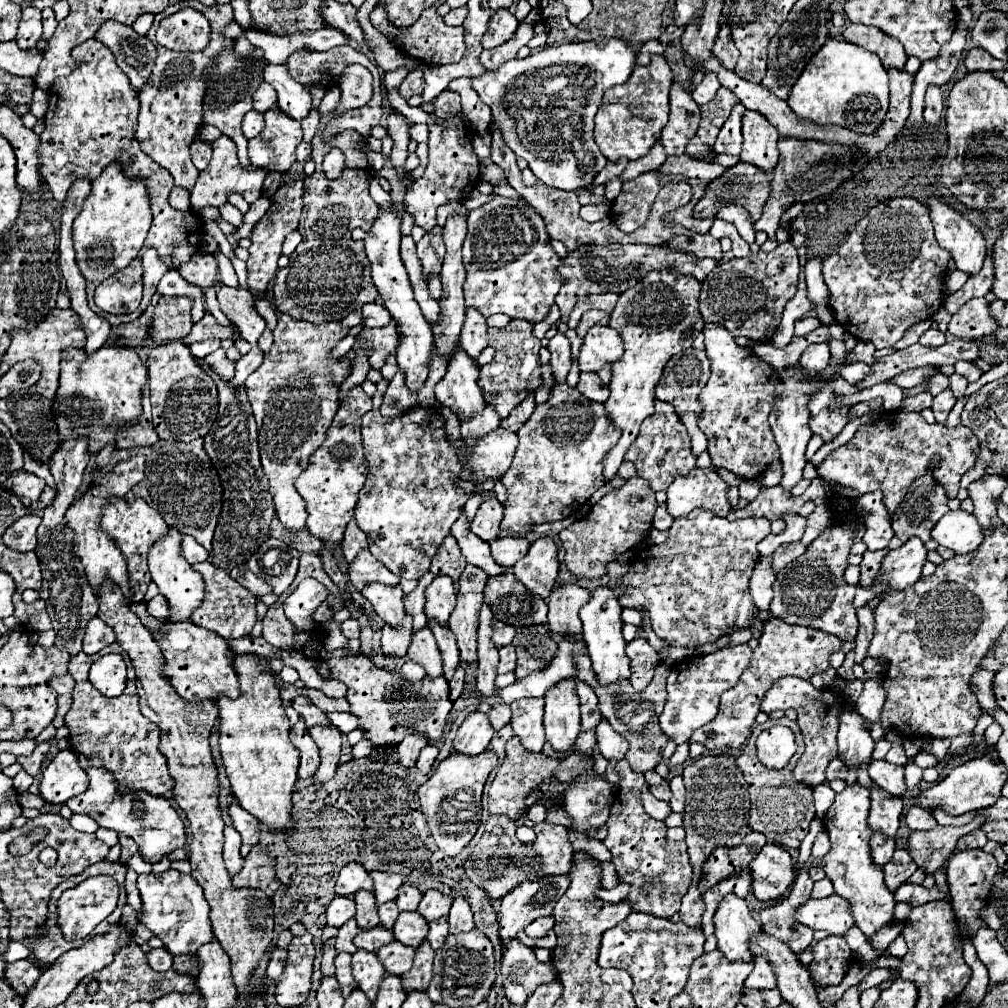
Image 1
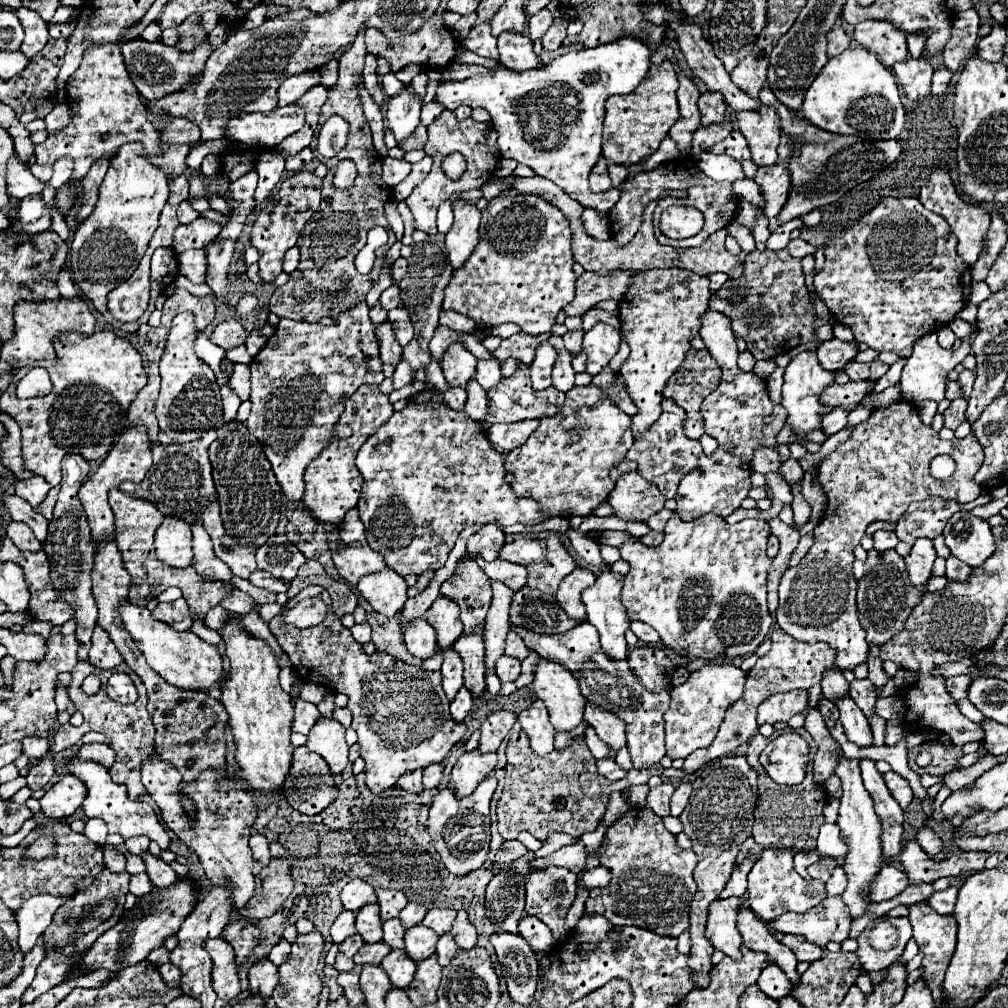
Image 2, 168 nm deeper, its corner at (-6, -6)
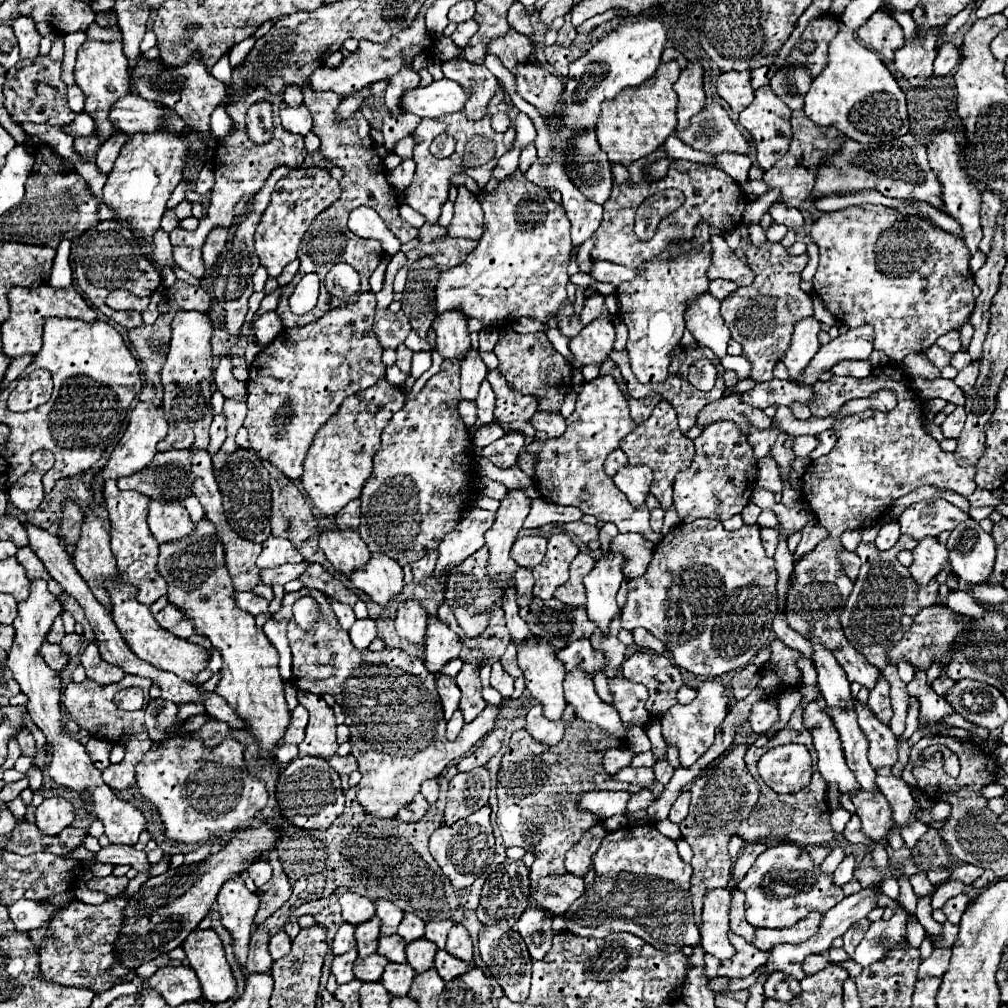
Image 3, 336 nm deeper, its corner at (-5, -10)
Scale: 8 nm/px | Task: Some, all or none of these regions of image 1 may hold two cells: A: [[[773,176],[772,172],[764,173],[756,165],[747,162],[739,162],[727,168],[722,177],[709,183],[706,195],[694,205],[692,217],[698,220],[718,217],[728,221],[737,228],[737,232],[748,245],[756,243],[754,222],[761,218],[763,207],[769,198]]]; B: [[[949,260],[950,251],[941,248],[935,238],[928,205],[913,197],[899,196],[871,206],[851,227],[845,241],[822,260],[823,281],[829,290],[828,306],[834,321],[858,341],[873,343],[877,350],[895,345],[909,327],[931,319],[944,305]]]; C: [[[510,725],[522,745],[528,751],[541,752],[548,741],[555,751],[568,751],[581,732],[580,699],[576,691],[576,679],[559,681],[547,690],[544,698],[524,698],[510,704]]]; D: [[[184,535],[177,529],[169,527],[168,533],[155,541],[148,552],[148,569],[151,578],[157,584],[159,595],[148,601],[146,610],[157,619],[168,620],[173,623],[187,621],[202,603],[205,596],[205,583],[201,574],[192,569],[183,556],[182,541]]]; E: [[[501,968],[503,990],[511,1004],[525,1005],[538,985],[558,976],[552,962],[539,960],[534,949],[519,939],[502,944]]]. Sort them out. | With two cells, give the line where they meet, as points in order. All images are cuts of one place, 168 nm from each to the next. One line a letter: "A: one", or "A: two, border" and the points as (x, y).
A: two, border (717, 216), (716, 213), (725, 204), (740, 204), (748, 211), (753, 222)
B: one
C: two, border (544, 698), (542, 726), (546, 740)
D: two, border (160, 594), (169, 605), (168, 619)
E: one

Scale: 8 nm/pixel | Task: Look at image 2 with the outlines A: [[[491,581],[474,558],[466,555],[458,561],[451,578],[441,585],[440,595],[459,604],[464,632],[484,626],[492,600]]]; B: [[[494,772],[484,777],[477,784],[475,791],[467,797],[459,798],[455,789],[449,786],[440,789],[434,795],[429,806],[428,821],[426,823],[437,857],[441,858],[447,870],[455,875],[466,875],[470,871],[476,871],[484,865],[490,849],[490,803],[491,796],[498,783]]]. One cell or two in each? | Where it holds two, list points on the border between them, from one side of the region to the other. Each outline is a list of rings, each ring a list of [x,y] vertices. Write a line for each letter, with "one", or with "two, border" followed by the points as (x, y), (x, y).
A: one
B: one

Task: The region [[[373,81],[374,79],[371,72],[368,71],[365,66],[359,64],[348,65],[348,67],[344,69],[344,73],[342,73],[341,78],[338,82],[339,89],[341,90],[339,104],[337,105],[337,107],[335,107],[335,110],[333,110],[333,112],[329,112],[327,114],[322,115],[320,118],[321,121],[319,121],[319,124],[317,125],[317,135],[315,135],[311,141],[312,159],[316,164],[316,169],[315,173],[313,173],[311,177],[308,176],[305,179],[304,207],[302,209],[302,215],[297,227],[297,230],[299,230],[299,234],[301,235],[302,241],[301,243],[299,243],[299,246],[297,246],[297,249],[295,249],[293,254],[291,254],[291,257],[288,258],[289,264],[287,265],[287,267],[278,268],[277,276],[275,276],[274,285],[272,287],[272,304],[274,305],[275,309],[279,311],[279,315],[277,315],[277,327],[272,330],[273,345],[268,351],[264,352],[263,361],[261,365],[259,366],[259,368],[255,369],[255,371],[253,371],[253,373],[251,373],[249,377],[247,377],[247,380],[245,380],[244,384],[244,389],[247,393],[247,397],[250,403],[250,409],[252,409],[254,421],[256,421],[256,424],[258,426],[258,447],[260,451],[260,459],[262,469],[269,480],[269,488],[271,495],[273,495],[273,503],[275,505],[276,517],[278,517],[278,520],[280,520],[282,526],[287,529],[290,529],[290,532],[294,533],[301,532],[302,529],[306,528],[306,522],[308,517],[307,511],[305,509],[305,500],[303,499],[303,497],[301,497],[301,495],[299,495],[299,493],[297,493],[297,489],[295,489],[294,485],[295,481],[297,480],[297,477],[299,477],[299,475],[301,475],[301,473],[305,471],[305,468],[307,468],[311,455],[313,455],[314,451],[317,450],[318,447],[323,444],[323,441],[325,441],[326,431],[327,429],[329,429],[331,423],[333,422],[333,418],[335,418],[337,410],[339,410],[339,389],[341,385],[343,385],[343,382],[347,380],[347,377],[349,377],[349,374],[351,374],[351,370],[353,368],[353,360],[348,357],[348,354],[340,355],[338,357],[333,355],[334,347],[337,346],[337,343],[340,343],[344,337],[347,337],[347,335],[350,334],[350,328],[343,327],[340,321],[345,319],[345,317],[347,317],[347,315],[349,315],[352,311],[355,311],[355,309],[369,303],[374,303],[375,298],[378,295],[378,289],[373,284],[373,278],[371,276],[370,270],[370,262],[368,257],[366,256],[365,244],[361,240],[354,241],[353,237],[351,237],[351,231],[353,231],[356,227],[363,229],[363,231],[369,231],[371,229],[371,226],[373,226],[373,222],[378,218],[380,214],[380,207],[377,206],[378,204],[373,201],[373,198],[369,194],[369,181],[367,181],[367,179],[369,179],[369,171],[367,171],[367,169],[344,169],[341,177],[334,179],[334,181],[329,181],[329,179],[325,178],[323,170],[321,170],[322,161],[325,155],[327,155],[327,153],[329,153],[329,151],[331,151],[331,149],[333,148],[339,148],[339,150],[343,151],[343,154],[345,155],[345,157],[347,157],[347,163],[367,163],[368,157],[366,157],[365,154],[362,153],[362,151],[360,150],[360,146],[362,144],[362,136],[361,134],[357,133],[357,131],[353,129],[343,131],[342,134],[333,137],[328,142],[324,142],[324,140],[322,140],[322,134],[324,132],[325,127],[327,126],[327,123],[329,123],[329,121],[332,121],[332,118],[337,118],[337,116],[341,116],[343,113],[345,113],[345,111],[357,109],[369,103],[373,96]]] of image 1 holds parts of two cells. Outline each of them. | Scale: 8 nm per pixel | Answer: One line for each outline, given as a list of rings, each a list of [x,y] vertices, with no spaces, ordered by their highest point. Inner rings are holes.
[[[348,65],[338,82],[341,90],[339,104],[333,112],[321,116],[317,135],[311,141],[312,159],[316,169],[311,177],[305,179],[304,207],[297,227],[302,241],[288,258],[287,267],[278,268],[272,287],[272,304],[275,309],[300,321],[315,325],[340,322],[355,309],[374,303],[378,295],[365,244],[361,240],[354,241],[351,237],[351,231],[356,227],[369,231],[380,214],[380,207],[369,194],[369,171],[344,169],[341,177],[329,181],[321,170],[325,155],[333,148],[343,151],[347,163],[367,163],[368,157],[360,150],[362,136],[357,131],[343,131],[328,142],[322,140],[322,134],[332,118],[369,103],[373,96],[373,81],[371,72],[365,66]]]
[[[281,313],[277,315],[276,326],[272,330],[272,347],[264,352],[259,368],[247,377],[244,389],[249,399],[254,421],[258,426],[260,459],[262,469],[269,480],[276,517],[282,526],[290,529],[290,532],[298,533],[306,528],[308,514],[305,509],[305,500],[297,493],[294,484],[297,477],[307,468],[311,455],[325,441],[326,431],[339,410],[339,389],[351,374],[353,360],[348,357],[348,354],[336,357],[333,352],[337,343],[350,334],[350,328],[343,327],[340,322],[315,325]]]

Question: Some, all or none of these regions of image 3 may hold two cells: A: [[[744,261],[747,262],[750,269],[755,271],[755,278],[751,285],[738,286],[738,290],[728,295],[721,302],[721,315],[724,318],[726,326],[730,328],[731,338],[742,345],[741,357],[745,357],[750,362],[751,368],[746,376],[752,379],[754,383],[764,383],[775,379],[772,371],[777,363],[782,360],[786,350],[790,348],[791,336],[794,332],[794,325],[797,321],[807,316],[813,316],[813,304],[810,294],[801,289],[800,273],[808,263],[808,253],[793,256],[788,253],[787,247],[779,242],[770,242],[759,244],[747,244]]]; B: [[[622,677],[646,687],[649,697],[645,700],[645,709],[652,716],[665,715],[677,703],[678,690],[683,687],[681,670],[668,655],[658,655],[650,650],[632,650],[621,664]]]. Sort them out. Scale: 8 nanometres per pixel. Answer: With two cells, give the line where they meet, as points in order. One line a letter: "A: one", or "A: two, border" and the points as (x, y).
A: one
B: one

